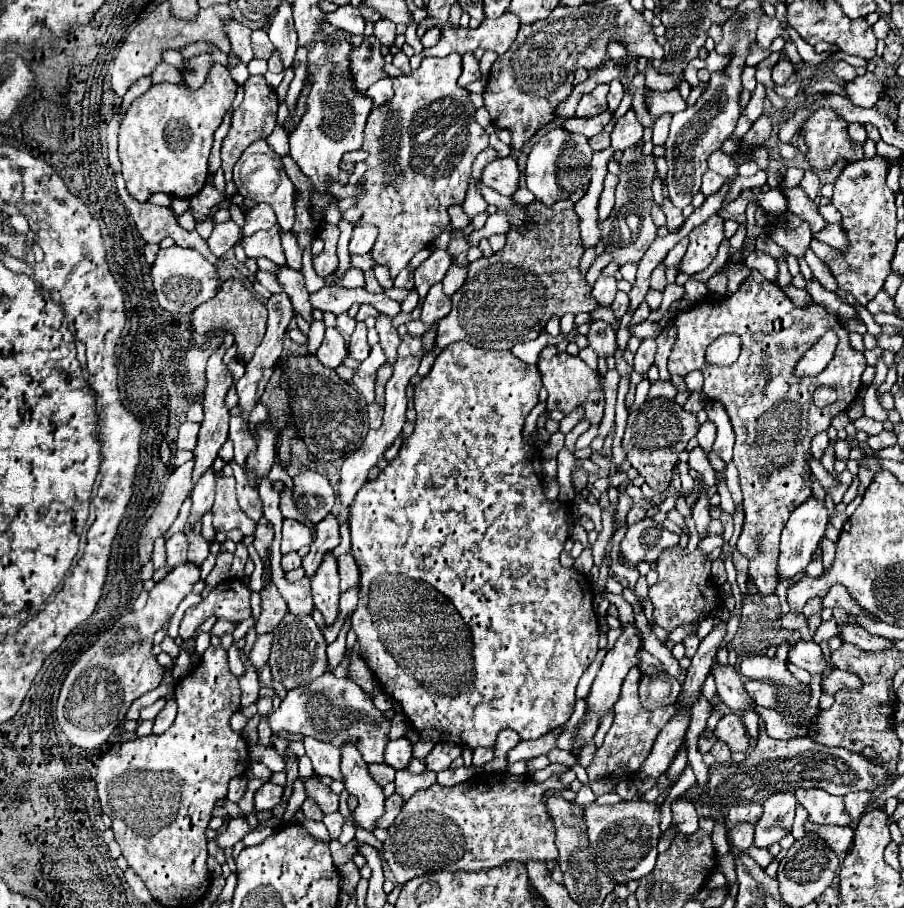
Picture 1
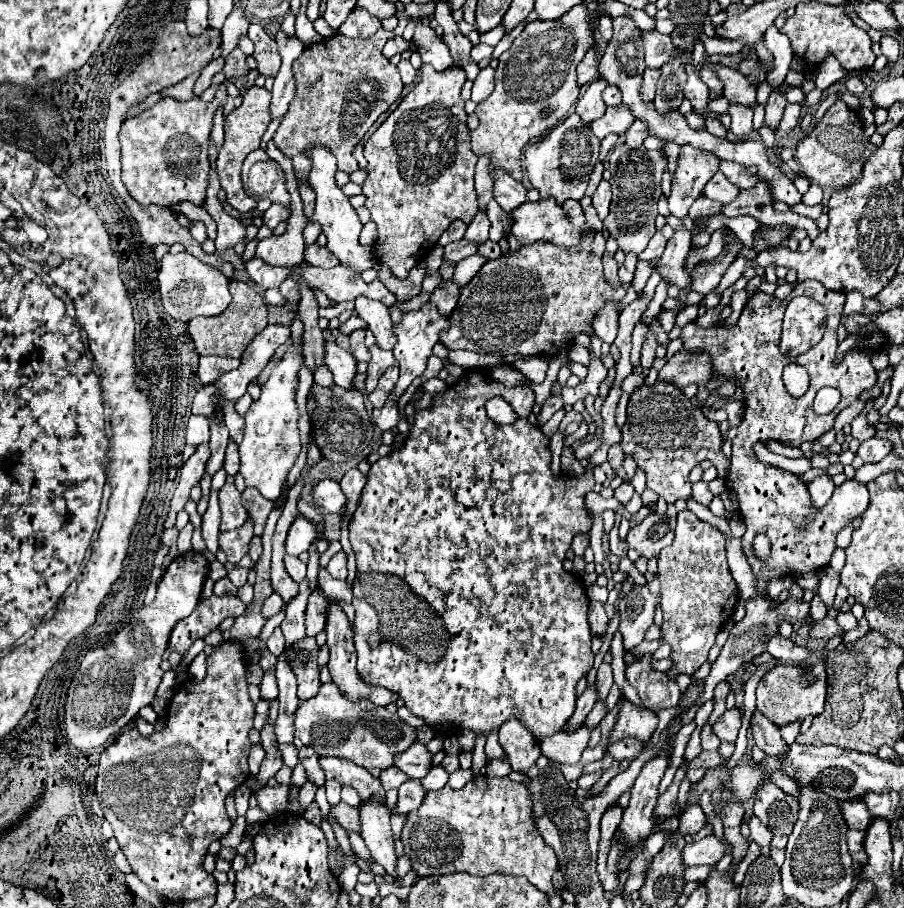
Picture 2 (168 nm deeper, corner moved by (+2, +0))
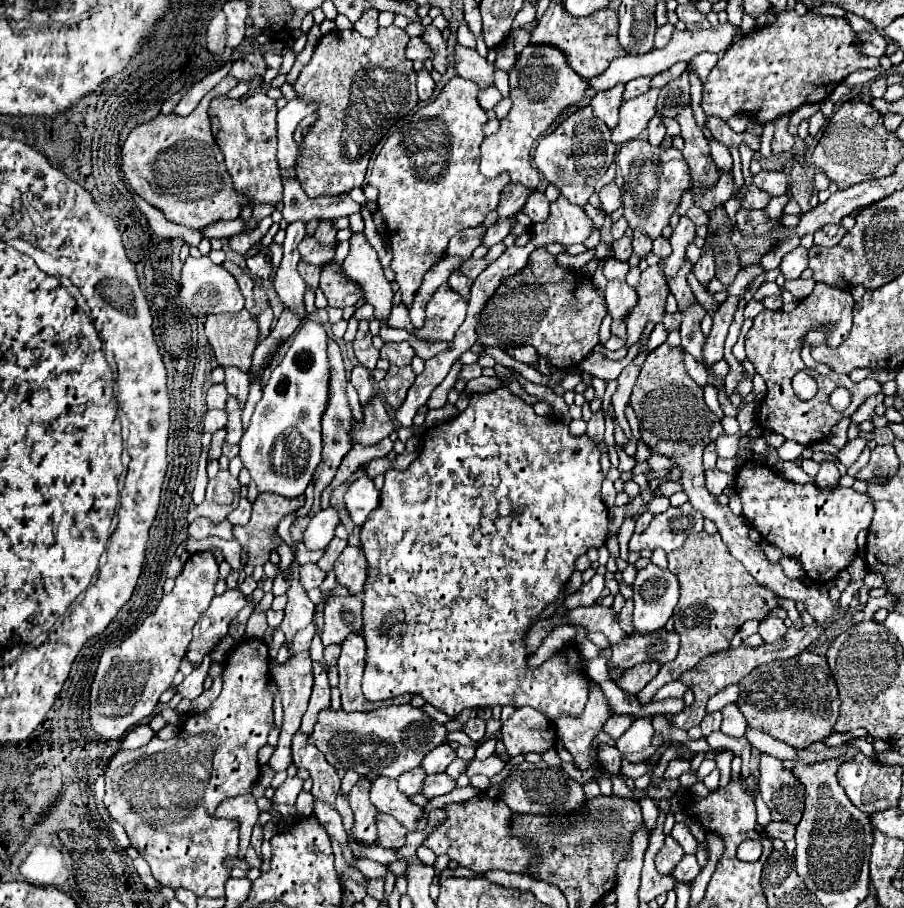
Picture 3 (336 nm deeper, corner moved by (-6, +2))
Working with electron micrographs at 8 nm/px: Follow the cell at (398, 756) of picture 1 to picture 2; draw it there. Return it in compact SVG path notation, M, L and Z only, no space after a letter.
M412 743L404 753L396 753L394 767L404 771L412 779L420 779L430 771L430 763L432 763L432 755L428 753L426 745Z

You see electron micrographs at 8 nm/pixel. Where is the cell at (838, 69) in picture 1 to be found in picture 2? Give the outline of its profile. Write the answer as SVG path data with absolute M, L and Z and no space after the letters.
M850 75L850 77L844 81L844 85L846 85L846 89L848 89L852 95L862 95L864 89L866 89L858 75Z

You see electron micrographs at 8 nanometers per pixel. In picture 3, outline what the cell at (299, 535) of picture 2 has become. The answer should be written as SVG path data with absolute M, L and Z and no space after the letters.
M334 507L318 511L304 531L306 547L310 551L326 549L328 543L334 539L334 531L338 525L340 525L340 517L338 517L338 511Z

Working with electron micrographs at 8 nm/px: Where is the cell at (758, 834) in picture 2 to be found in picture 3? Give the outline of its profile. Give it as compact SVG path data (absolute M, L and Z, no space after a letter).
M770 823L766 825L766 833L772 837L772 839L782 839L782 841L790 841L794 839L794 833L796 833L796 825L792 823Z

